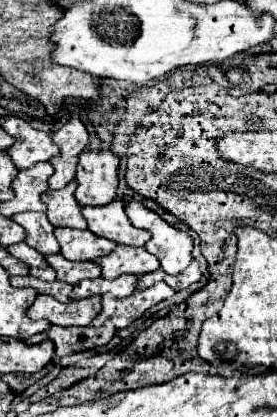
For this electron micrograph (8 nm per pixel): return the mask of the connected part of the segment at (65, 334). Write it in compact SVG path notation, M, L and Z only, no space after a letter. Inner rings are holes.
M106 321L102 327L88 325L88 329L60 329L58 325L52 325L48 331L40 335L32 335L28 343L34 345L44 339L50 339L56 345L56 357L64 357L76 351L106 345L114 337L114 333L117 333L117 329L110 321Z

